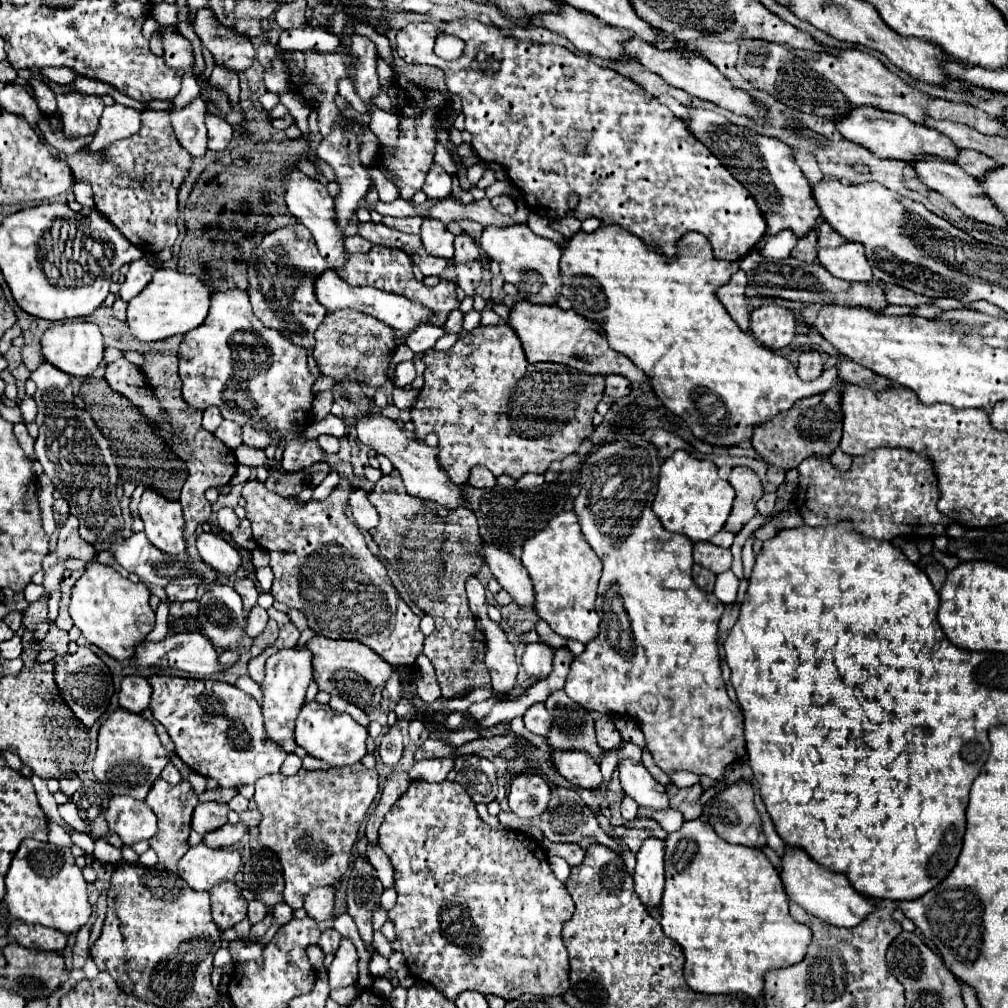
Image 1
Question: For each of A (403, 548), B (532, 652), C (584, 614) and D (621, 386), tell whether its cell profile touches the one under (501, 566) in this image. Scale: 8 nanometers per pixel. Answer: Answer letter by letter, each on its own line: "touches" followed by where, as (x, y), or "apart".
A: touches (480, 556)
B: apart
C: touches (531, 583)
D: apart

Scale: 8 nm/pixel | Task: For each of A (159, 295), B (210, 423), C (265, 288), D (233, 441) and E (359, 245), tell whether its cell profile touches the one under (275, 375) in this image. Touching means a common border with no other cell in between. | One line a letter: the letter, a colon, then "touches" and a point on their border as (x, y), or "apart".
A: touches (205, 316)
B: touches (218, 408)
C: touches (272, 327)
D: touches (233, 421)
E: apart

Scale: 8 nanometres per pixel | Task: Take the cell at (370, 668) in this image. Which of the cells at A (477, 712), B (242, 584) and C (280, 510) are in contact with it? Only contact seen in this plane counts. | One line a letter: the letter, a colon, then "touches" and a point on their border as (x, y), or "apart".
A: apart
B: apart
C: touches (361, 643)

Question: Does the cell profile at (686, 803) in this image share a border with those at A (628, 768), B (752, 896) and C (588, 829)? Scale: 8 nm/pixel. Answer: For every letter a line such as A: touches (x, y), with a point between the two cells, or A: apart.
A: touches (668, 796)
B: touches (693, 819)
C: apart

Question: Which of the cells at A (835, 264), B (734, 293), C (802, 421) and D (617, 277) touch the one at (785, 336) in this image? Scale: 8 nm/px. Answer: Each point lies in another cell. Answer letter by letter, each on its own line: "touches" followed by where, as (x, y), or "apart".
A: apart
B: touches (750, 323)
C: apart
D: touches (763, 344)

